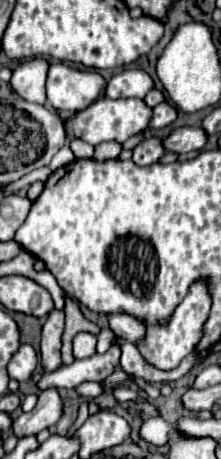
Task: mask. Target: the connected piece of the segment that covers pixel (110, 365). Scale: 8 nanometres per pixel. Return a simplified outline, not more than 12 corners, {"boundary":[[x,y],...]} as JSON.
{"boundary":[[116,345],[68,367],[42,375],[38,389],[50,385],[76,389],[102,383],[118,365]]}

